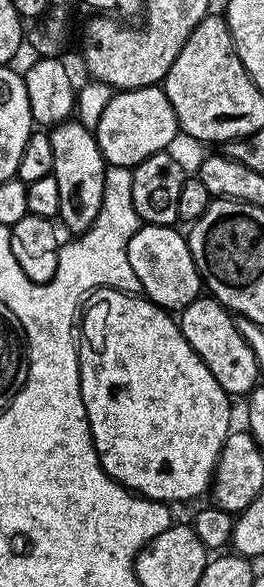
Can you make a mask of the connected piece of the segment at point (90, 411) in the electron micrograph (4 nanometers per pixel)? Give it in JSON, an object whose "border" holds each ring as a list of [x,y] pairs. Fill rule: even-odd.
{"border":[[[97,289],[87,298],[82,309],[82,316],[78,321],[78,348],[80,351],[80,390],[82,391],[82,403],[86,407],[86,415],[90,423],[90,431],[94,439],[94,447],[98,451],[98,459],[102,463],[105,473],[114,478],[124,488],[133,493],[146,497],[150,501],[192,501],[209,492],[210,486],[216,475],[218,455],[222,451],[224,441],[228,438],[232,425],[232,405],[230,395],[210,375],[210,367],[202,363],[202,359],[186,343],[186,335],[182,335],[180,322],[169,310],[162,309],[149,301],[143,295],[129,293],[122,289]]]}

